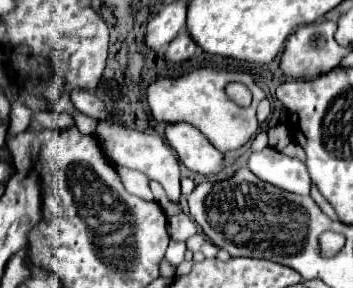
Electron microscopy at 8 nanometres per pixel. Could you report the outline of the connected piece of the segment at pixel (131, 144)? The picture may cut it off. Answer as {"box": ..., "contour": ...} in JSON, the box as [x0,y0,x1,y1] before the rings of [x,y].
{"box":[95,120,181,202],"contour":[[[99,120],[95,136],[97,136],[107,158],[117,162],[119,166],[127,166],[127,168],[143,172],[149,180],[157,180],[165,188],[165,192],[171,200],[175,200],[175,202],[179,200],[179,194],[181,194],[181,190],[179,190],[179,162],[177,162],[175,152],[163,142],[163,138],[159,134],[147,134],[147,132],[127,128],[123,124],[111,124],[111,122]]]}

